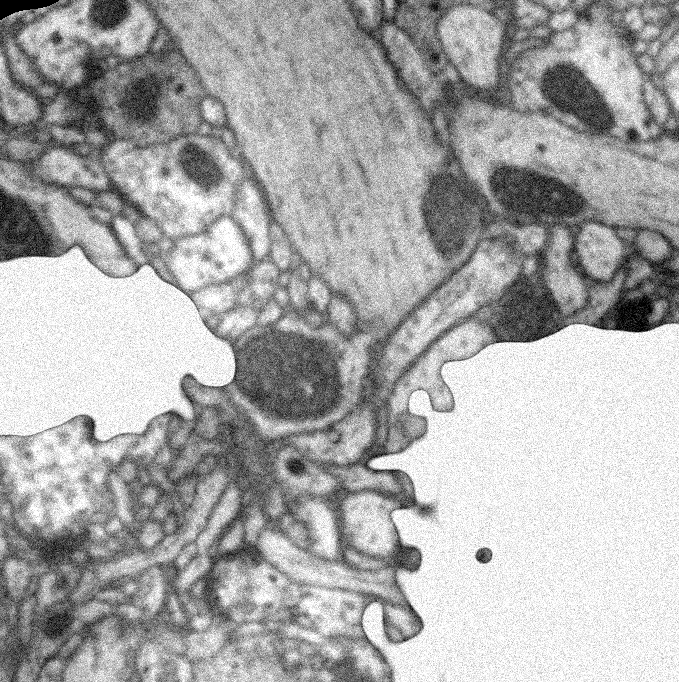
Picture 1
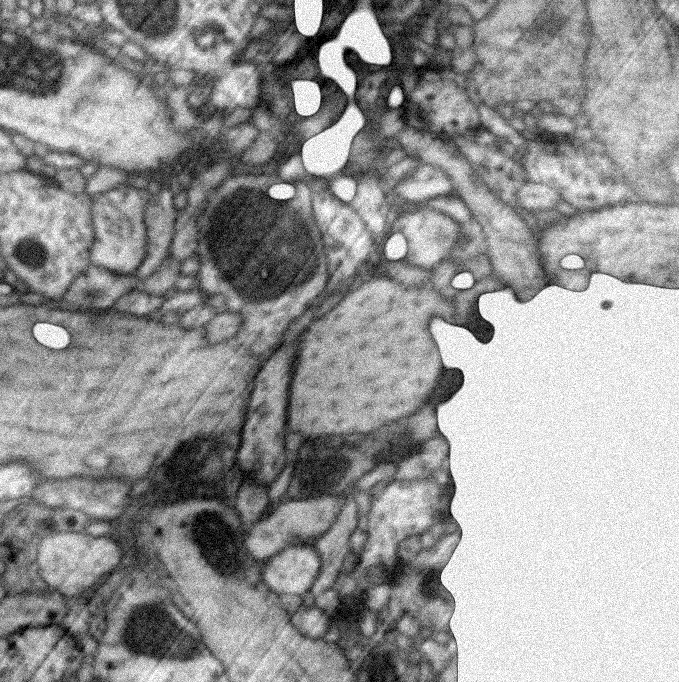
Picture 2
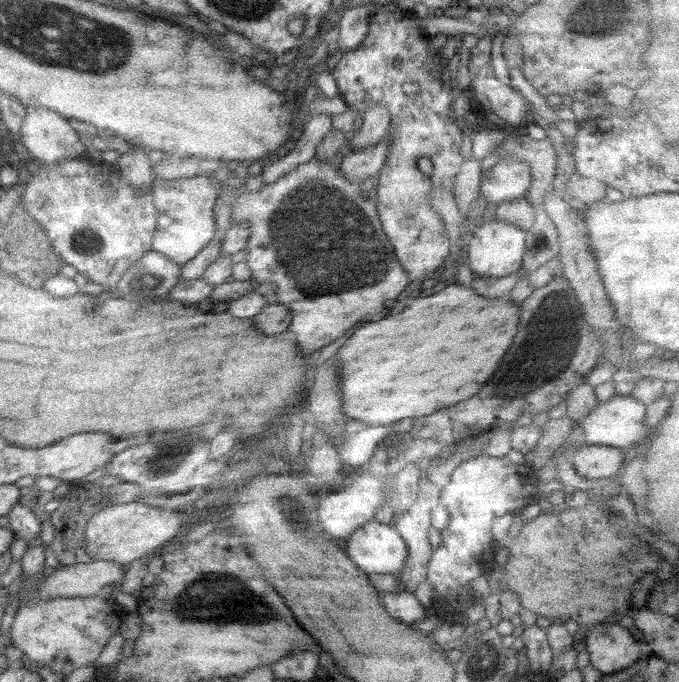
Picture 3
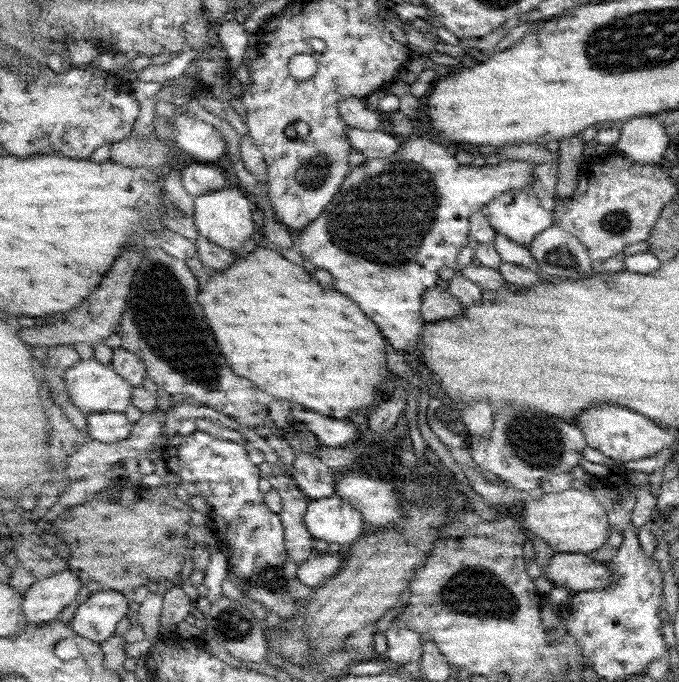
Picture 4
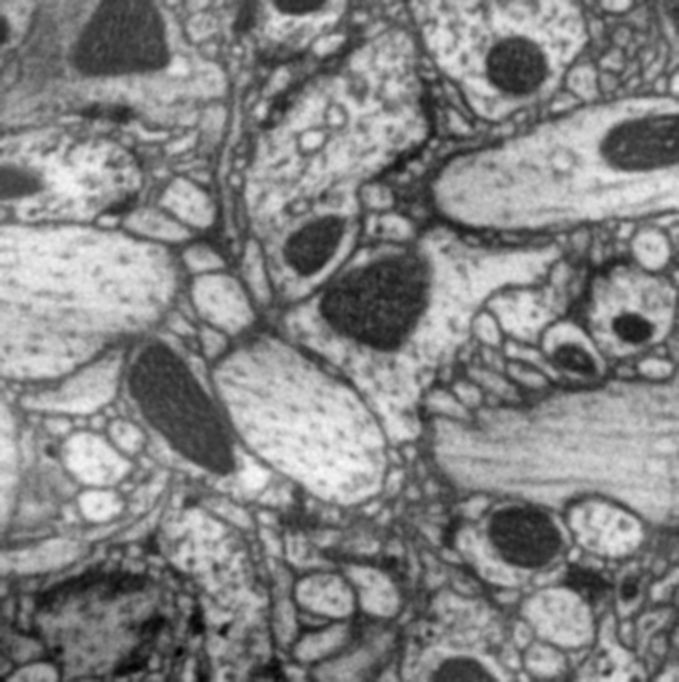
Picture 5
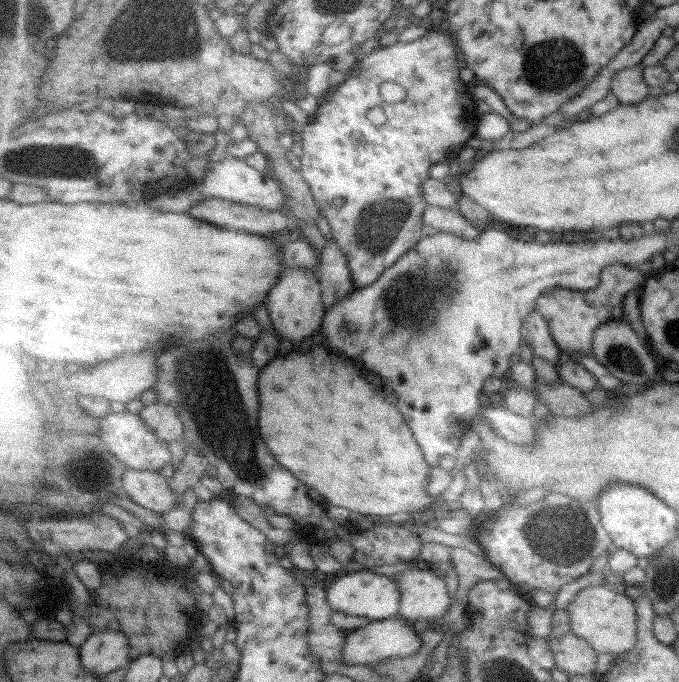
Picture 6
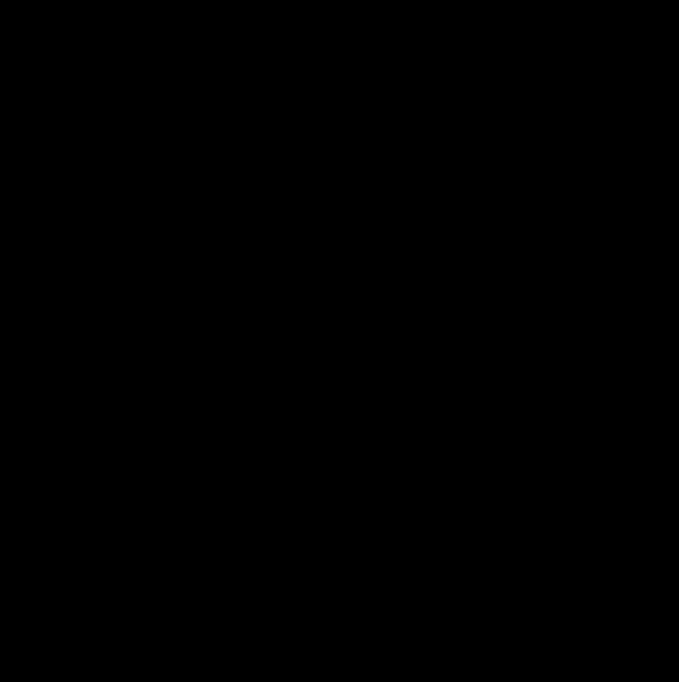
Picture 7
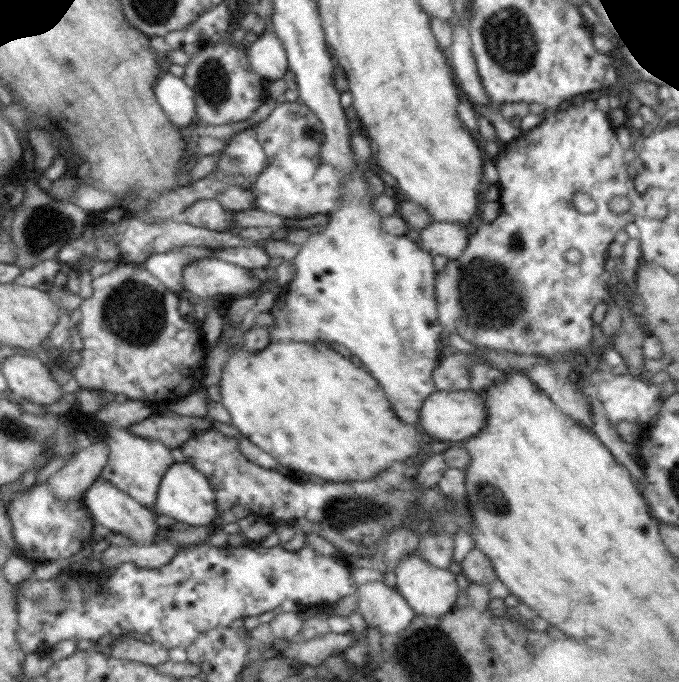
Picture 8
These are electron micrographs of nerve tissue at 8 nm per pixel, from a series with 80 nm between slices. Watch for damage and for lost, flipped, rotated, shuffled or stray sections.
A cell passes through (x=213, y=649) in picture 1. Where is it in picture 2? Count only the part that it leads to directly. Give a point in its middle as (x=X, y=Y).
(x=461, y=57)

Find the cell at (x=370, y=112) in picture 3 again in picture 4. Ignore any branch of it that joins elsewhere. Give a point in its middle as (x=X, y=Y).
(x=355, y=110)

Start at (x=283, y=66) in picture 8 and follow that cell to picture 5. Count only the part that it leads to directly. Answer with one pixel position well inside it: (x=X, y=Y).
(x=652, y=248)

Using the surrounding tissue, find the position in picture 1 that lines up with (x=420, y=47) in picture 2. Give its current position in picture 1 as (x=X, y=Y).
(x=191, y=597)

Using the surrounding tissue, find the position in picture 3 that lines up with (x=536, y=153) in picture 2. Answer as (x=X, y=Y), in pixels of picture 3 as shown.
(x=590, y=145)

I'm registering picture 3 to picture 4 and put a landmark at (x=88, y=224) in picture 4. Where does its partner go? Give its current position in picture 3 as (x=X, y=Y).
(x=625, y=255)

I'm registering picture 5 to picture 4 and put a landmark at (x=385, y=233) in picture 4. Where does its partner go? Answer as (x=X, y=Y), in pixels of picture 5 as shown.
(x=382, y=317)

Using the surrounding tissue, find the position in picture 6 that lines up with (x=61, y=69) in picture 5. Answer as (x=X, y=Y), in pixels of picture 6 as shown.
(x=99, y=53)

